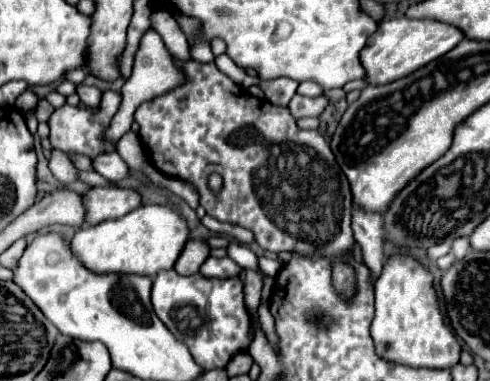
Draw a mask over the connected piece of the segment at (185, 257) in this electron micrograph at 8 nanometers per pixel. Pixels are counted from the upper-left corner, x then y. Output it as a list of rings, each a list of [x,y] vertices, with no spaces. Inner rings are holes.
[[[188,240],[184,246],[174,270],[178,274],[196,274],[202,266],[202,262],[210,256],[210,246],[204,240]]]

